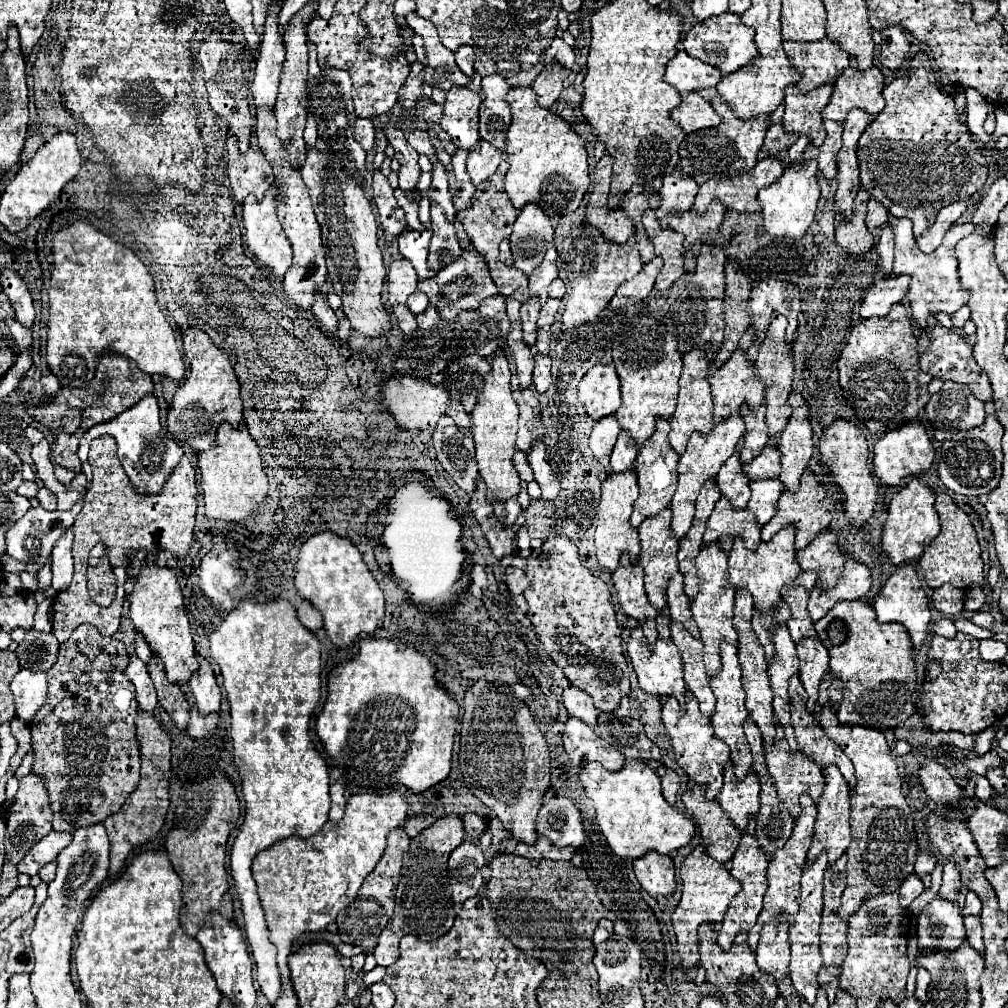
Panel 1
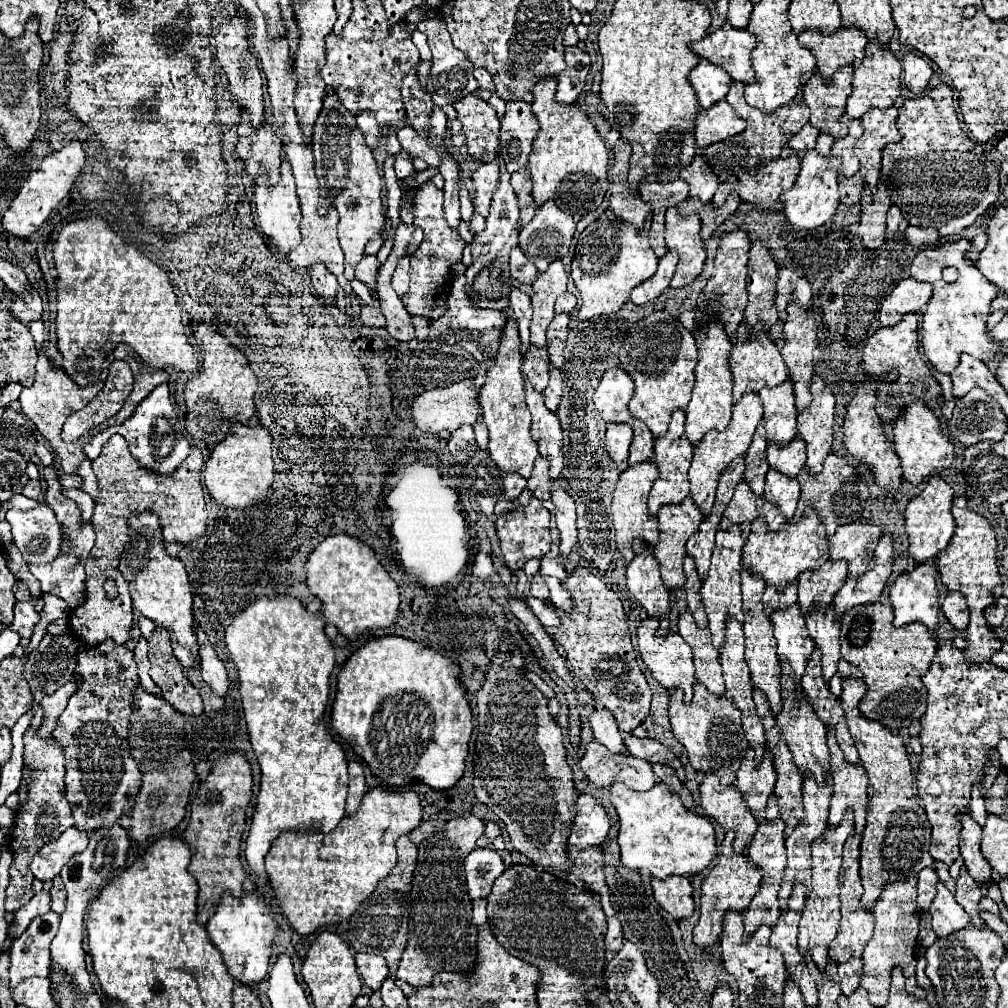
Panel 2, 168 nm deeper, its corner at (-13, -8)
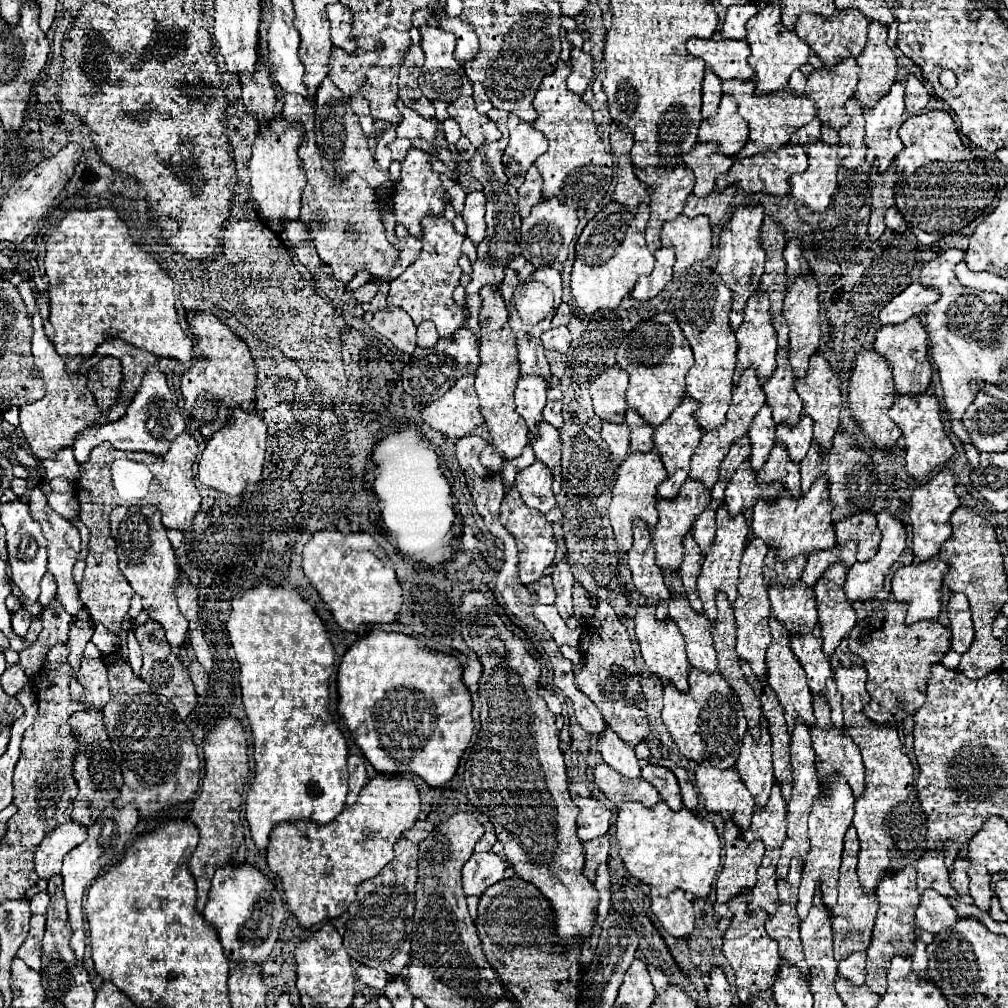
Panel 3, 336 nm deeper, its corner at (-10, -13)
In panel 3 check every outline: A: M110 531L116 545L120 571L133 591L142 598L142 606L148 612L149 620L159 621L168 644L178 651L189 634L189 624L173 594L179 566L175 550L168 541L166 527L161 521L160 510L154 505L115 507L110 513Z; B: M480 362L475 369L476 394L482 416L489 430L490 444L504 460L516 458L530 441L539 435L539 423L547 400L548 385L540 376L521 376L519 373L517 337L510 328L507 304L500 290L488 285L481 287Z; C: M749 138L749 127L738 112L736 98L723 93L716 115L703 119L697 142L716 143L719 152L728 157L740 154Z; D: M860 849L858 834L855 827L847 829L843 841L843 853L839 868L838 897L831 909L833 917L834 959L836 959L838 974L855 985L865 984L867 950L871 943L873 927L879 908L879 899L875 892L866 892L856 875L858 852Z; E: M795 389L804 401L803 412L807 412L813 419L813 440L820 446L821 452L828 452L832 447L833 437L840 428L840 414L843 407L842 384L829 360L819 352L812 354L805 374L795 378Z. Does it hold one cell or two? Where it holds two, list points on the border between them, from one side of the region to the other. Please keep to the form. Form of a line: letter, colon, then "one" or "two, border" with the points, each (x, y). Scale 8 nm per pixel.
A: one
B: two, border (521, 376), (517, 380), (514, 390), (514, 403), (515, 410), (526, 424), (530, 440)
C: one
D: two, border (866, 950), (852, 952), (838, 962)
E: one

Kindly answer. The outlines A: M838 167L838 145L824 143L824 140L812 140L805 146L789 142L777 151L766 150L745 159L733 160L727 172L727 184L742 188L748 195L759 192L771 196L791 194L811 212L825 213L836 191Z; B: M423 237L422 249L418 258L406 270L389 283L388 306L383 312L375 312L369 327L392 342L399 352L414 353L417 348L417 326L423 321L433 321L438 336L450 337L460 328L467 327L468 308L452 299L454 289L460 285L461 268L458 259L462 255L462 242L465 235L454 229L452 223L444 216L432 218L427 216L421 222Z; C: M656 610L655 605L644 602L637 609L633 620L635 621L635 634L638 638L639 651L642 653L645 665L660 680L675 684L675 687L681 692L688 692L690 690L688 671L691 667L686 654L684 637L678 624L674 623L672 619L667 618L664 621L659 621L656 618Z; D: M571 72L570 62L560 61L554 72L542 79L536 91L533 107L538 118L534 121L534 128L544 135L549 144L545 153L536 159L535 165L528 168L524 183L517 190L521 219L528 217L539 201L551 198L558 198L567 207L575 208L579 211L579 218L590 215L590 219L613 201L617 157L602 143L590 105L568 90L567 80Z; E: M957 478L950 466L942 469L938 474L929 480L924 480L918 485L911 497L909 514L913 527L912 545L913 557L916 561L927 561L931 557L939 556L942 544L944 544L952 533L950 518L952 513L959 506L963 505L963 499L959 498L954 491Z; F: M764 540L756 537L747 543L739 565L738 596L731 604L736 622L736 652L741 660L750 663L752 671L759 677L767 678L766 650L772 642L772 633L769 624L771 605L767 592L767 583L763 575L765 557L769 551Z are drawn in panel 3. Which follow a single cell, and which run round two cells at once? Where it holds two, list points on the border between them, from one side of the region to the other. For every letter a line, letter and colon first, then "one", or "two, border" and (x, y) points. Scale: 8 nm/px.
A: two, border (805, 146), (807, 167), (790, 178), (790, 193)
B: two, border (386, 308), (398, 307), (417, 325)
C: one
D: two, border (535, 165), (542, 178), (541, 195), (543, 199)
E: one
F: one

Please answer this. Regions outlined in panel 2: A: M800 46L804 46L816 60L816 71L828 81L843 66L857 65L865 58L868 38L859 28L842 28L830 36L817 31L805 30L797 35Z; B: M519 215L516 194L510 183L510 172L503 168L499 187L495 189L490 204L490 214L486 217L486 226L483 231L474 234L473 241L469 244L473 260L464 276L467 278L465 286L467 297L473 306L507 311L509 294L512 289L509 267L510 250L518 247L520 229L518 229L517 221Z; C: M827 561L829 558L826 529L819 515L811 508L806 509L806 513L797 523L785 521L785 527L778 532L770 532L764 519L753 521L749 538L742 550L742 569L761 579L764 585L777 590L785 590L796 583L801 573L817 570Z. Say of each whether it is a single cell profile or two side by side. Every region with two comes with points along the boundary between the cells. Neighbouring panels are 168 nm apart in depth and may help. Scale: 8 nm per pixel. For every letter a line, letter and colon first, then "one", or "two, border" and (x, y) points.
A: one
B: one
C: one

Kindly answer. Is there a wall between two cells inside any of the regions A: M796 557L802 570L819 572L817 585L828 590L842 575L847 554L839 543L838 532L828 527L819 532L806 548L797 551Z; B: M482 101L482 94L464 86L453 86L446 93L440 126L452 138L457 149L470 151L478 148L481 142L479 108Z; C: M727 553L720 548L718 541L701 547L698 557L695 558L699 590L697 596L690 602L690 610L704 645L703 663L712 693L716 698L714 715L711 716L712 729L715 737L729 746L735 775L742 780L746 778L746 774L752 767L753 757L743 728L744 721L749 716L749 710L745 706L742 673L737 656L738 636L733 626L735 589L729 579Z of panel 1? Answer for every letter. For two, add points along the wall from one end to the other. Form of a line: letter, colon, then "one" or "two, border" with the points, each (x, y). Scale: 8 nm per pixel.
A: one
B: one
C: two, border (736, 645), (726, 640), (720, 644), (721, 665), (717, 672), (709, 677)

